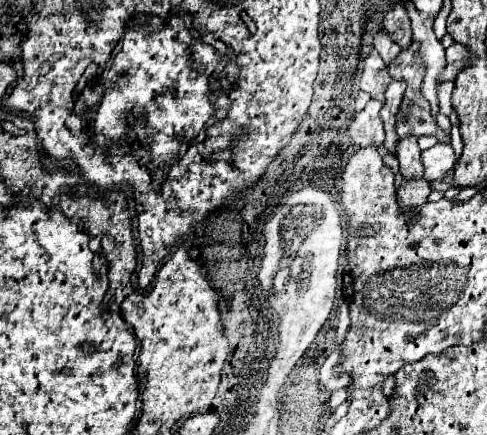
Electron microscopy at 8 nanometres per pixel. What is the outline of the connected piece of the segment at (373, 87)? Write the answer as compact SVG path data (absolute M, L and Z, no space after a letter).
M371 51L371 55L365 59L363 75L361 75L361 89L367 91L373 99L385 103L385 89L391 81L391 75L387 71L387 65L383 59L379 59L377 51Z

